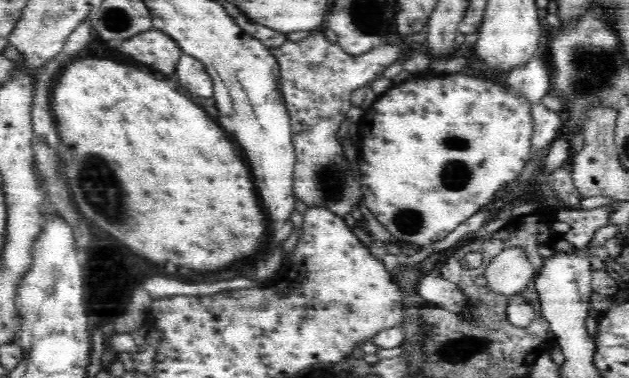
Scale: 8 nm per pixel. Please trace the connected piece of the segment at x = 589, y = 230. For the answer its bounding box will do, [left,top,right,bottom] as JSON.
[554,204,613,250]

